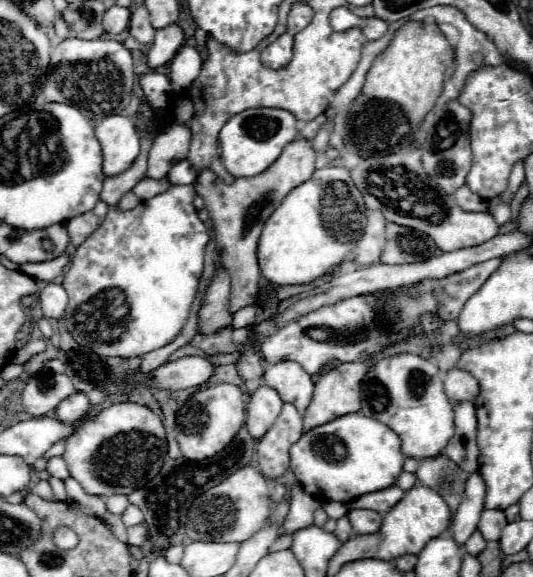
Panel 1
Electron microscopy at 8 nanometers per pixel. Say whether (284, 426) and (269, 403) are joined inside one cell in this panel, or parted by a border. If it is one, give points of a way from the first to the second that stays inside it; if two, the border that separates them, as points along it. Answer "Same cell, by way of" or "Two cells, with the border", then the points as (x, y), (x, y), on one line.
Two cells, with the border (257, 441), (271, 429), (279, 413), (282, 411), (284, 402)

